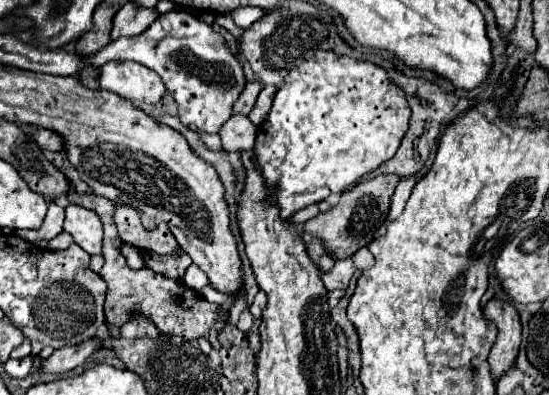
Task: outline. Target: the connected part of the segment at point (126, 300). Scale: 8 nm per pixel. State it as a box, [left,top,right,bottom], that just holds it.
[67,193,227,339]

